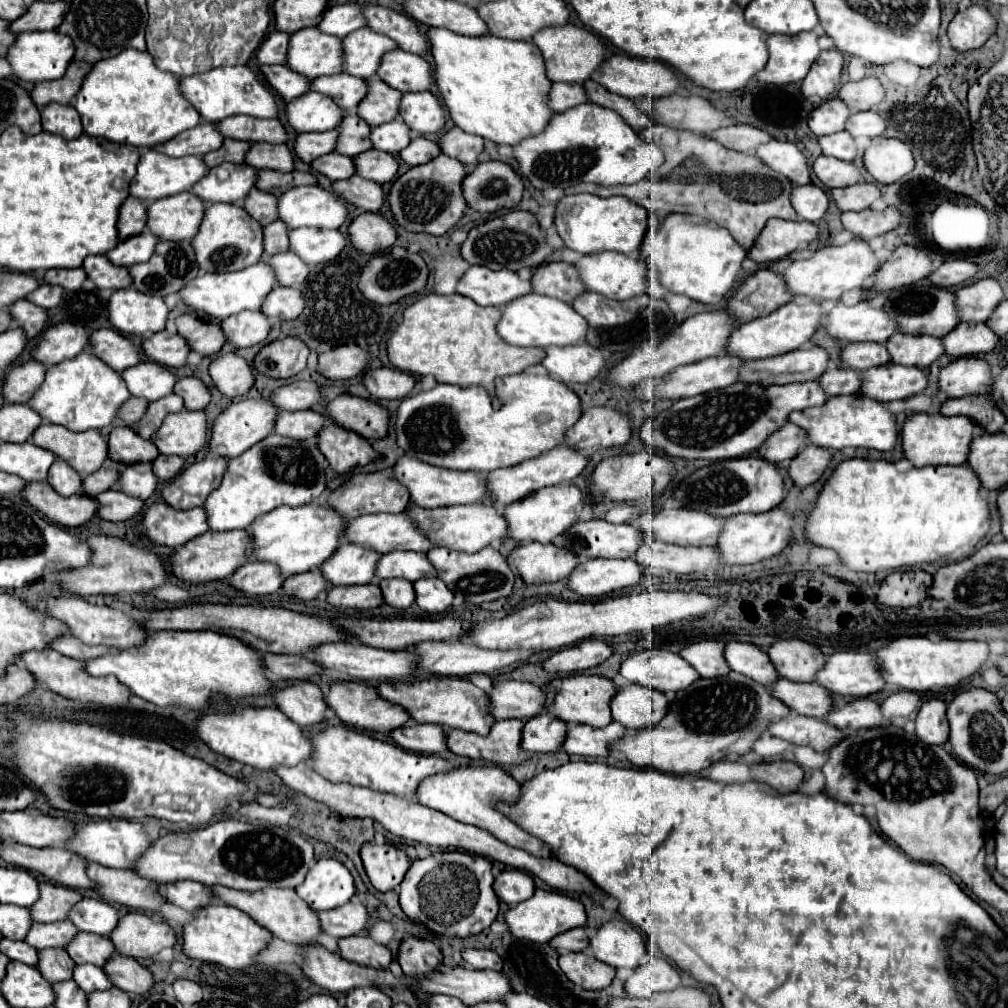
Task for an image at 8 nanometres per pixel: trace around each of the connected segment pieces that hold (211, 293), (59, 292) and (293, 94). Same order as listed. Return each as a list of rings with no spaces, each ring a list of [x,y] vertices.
[[[260,261],[256,265],[250,265],[242,271],[234,271],[234,273],[206,273],[202,277],[196,277],[194,281],[190,281],[182,291],[182,299],[186,305],[190,305],[198,315],[206,317],[206,319],[216,319],[216,321],[224,321],[226,317],[240,313],[244,309],[260,309],[262,307],[262,299],[266,299],[266,295],[278,285],[278,279],[274,279],[274,269],[270,267],[270,263]]]
[[[42,285],[38,287],[34,293],[30,293],[26,297],[28,301],[44,307],[44,309],[52,309],[52,307],[58,307],[64,299],[64,287],[58,287],[58,285]]]
[[[262,65],[260,71],[286,101],[302,97],[306,91],[310,91],[310,81],[296,71],[290,71],[286,65]]]

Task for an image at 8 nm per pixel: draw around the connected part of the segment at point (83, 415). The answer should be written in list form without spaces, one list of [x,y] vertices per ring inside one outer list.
[[[82,351],[74,359],[52,365],[46,373],[46,381],[28,401],[28,405],[50,423],[64,425],[70,431],[86,431],[108,427],[130,397],[132,395],[126,391],[126,383],[122,383],[122,375],[118,371],[102,363],[102,359],[98,359],[92,351]]]

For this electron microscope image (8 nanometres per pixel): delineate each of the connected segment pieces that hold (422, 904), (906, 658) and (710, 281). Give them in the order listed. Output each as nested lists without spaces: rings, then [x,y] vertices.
[[[450,851],[416,859],[400,885],[400,907],[416,923],[444,937],[470,937],[488,929],[500,907],[492,889],[492,863],[486,857]]]
[[[900,637],[874,651],[878,669],[890,685],[898,685],[908,691],[938,691],[942,687],[954,687],[962,679],[976,673],[988,659],[988,645],[982,641],[930,641],[928,637]]]
[[[680,213],[668,215],[658,229],[650,229],[640,247],[640,257],[648,267],[658,269],[658,277],[668,291],[688,295],[708,305],[718,305],[728,299],[746,255],[748,253],[734,241],[728,229],[708,221],[686,223]]]

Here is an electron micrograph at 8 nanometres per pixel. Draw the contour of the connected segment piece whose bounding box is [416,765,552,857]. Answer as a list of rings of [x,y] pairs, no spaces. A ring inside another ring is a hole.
[[[468,765],[468,767],[454,767],[450,771],[438,773],[438,775],[430,775],[426,777],[416,791],[416,801],[420,805],[426,805],[434,811],[442,811],[448,817],[454,817],[456,821],[462,823],[470,823],[476,825],[480,829],[490,831],[494,837],[498,837],[500,841],[512,845],[512,847],[520,847],[526,851],[532,851],[532,855],[536,857],[552,857],[552,853],[546,849],[546,845],[528,835],[524,829],[520,829],[516,823],[512,823],[506,815],[502,815],[500,811],[492,809],[492,799],[504,799],[504,801],[514,801],[518,797],[518,787],[520,783],[514,781],[502,767],[498,765]]]

